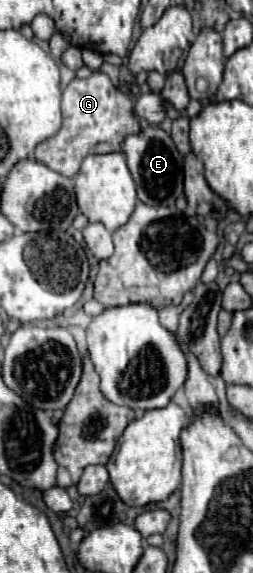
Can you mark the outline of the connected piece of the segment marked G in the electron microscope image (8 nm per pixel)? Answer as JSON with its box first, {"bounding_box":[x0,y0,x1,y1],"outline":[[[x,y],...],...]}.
{"bounding_box":[34,72,140,176],"outline":[[[92,72],[90,78],[76,78],[68,84],[62,94],[62,128],[56,136],[40,142],[34,156],[62,176],[74,176],[84,156],[94,152],[118,152],[124,138],[136,132],[140,132],[140,122],[134,118],[130,96],[114,88],[104,72]]]}

